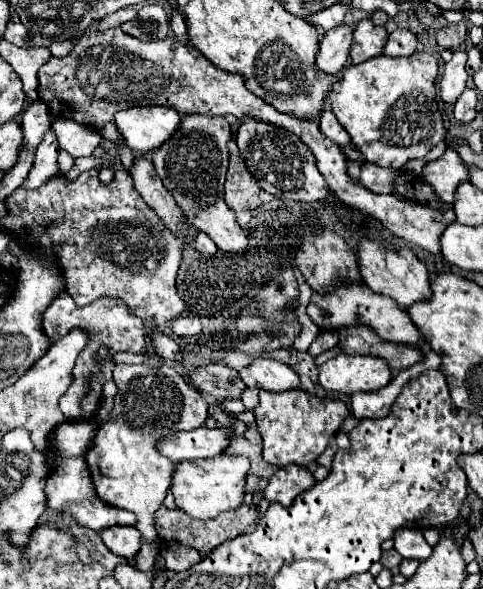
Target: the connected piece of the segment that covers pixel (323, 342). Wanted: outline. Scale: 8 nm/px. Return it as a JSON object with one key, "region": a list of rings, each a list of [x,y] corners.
{"region":[[[320,331],[318,337],[314,339],[314,343],[310,345],[308,353],[310,353],[312,357],[318,357],[320,353],[336,347],[336,343],[338,343],[338,333],[336,333],[336,331]]]}

